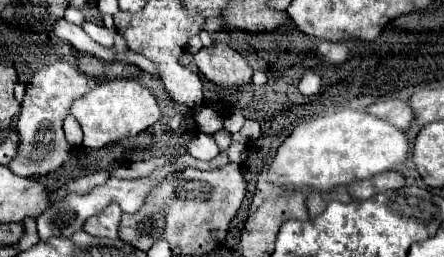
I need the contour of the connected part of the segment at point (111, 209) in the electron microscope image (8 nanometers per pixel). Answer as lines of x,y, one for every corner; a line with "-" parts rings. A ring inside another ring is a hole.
108,204
98,216
92,216
86,220
84,230
92,236
102,236
102,238
116,238
118,226
120,226
120,216
122,210
118,204

